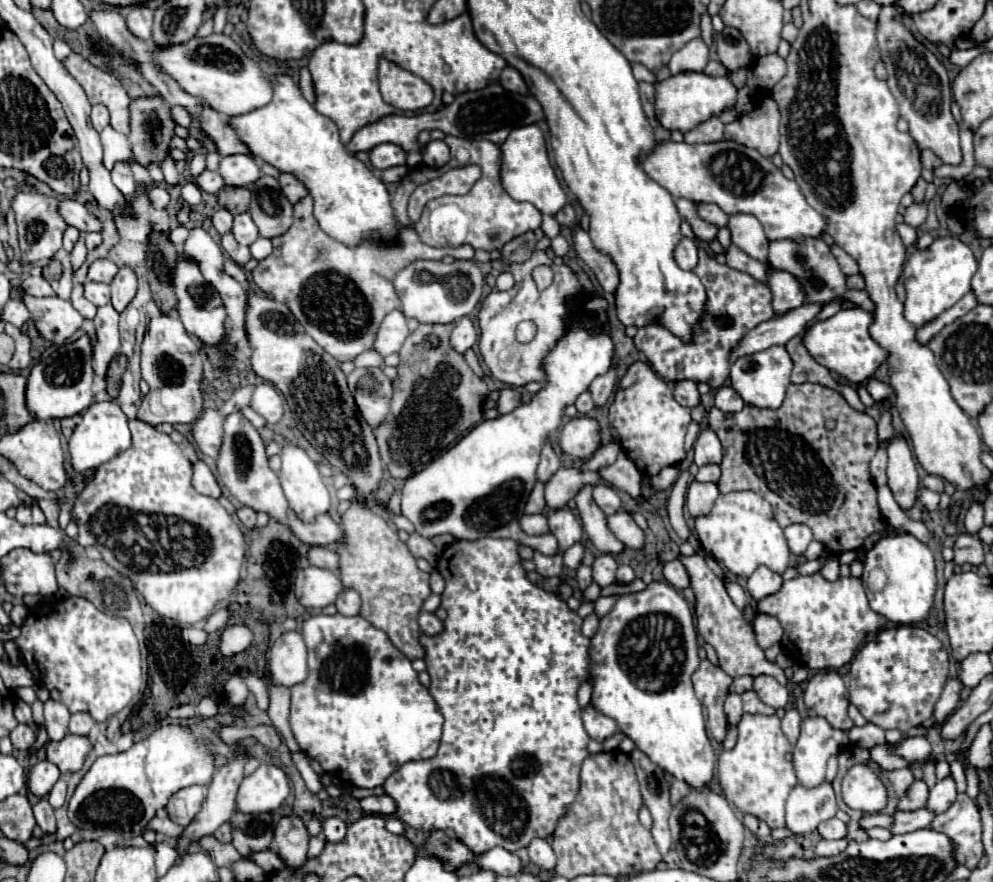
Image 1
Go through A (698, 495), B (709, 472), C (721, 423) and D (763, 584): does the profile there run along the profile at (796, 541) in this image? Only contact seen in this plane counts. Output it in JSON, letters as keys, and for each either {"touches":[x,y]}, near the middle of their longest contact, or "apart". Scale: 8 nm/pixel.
{"A":"apart","B":"apart","C":{"touches":[802,524]},"D":"apart"}

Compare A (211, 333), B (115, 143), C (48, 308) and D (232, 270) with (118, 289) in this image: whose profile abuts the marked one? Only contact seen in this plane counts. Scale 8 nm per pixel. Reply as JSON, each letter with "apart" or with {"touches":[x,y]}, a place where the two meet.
{"A":"apart","B":"apart","C":"apart","D":"apart"}

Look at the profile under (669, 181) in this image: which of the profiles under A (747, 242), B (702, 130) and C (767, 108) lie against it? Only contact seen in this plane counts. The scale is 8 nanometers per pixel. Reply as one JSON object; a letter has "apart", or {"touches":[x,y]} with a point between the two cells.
{"A":{"touches":[757,219]},"B":{"touches":[703,143]},"C":{"touches":[749,147]}}

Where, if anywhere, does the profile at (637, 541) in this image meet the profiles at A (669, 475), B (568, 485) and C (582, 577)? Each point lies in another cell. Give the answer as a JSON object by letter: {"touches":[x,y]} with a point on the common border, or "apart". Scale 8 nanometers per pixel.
{"A":"apart","B":"apart","C":"apart"}

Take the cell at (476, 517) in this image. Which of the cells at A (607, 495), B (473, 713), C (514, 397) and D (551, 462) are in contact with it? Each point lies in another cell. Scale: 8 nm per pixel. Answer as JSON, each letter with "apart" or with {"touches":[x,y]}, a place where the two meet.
{"A":"apart","B":{"touches":[490,536]},"C":{"touches":[511,410]},"D":{"touches":[539,458]}}

